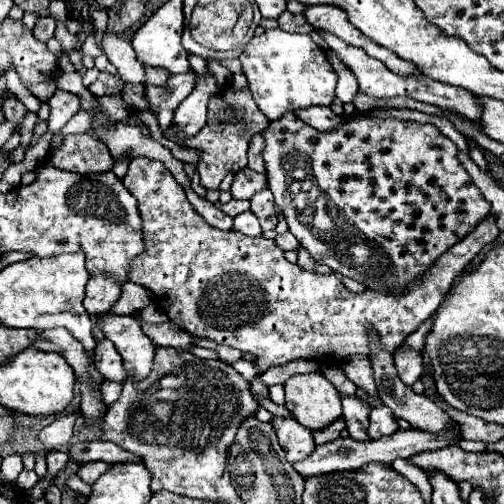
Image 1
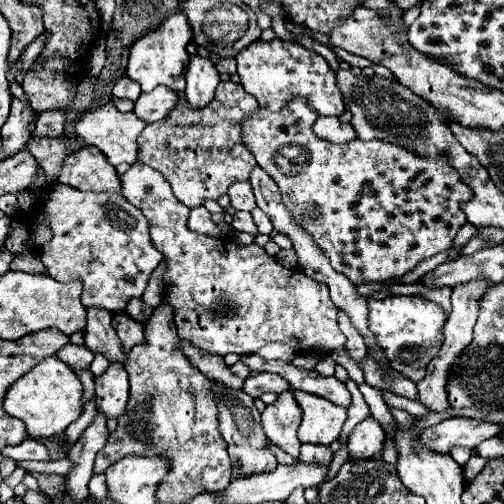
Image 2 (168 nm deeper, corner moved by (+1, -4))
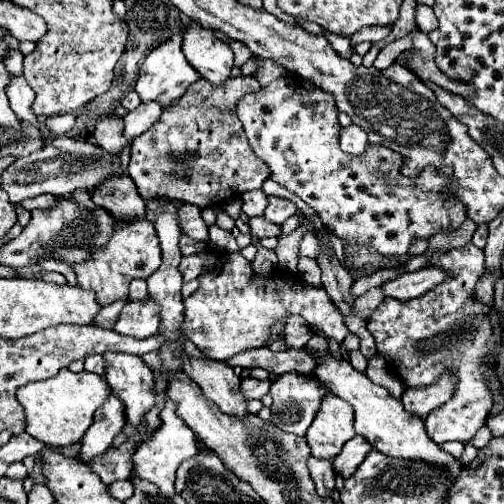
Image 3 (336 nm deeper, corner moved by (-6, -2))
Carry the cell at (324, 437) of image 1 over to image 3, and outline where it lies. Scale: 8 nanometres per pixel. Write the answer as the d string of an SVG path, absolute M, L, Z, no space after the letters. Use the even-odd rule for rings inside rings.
M309 457L307 465L309 465L311 477L313 477L313 481L315 481L317 493L319 493L321 497L325 497L325 499L331 499L331 493L333 493L333 489L335 489L335 471L333 471L333 467L331 467L331 461Z

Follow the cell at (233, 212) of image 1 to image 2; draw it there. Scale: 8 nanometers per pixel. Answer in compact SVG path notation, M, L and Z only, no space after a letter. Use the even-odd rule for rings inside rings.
M236 211L234 219L232 219L232 227L236 231L246 231L246 233L252 233L252 235L258 235L256 231L256 225L252 221L252 215L248 211Z

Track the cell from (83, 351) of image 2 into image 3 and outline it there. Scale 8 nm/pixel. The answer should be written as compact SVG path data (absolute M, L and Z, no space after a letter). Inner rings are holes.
M87 355L87 359L85 359L85 371L103 375L105 373L105 359L101 355Z

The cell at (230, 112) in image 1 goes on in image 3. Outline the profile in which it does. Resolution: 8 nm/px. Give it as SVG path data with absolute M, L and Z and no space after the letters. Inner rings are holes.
M241 75L227 79L221 85L211 85L207 79L193 83L177 105L163 111L159 123L147 129L139 139L131 143L131 161L127 175L137 185L143 199L169 197L181 199L201 209L211 207L231 195L243 191L261 189L261 183L269 177L267 165L251 151L243 125L235 115L235 103L245 93L259 91L259 81L253 75ZM181 155L191 155L189 177L177 179L173 167Z

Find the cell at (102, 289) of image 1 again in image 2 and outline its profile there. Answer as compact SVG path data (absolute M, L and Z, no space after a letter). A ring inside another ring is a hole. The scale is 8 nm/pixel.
M86 309L88 321L86 321L86 333L84 333L84 345L92 349L94 353L100 351L108 357L108 361L126 361L126 353L120 347L120 341L116 337L116 331L112 329L112 313L106 309Z

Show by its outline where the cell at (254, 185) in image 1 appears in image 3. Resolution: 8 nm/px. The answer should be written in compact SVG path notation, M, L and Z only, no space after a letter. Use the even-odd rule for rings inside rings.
M259 189L259 191L247 191L241 195L243 199L243 213L247 217L257 217L263 215L265 207L267 207L267 195Z

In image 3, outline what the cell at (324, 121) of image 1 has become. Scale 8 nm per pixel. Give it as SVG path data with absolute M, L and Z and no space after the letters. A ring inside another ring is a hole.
M351 125L341 129L341 149L349 155L363 155L367 151L367 135L361 127Z

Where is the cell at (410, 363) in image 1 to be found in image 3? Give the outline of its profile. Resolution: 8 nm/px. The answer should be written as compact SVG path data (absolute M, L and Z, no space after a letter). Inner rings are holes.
M473 243L449 251L427 247L425 255L429 257L427 265L439 267L447 273L447 283L441 283L411 301L383 299L367 319L367 331L375 339L377 353L391 363L405 387L431 385L439 381L443 373L452 373L457 377L454 395L427 415L425 427L427 435L431 435L435 443L467 443L475 431L485 425L493 407L493 395L485 381L487 353L493 337L493 309L479 307L479 303L475 303L475 283L479 281L479 275L483 275L483 249Z

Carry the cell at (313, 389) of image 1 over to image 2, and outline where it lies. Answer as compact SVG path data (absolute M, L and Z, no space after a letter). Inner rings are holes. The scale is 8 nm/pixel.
M302 391L292 393L302 409L298 439L302 443L322 443L322 445L330 445L332 441L336 441L346 421L346 411L324 397L316 397L312 393Z

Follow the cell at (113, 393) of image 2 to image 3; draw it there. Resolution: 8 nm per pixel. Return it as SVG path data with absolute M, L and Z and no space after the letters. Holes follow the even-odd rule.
M111 395L111 399L107 399L107 403L95 413L91 427L87 429L87 435L81 441L79 459L83 463L89 463L97 455L103 455L103 451L111 447L113 439L123 429L123 423L123 403L119 403L119 399Z

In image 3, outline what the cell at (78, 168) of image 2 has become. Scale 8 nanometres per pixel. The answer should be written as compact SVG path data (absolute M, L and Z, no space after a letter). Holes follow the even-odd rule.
M129 175L105 179L105 183L95 191L93 201L105 207L117 221L145 217L145 201L135 191L135 183Z

